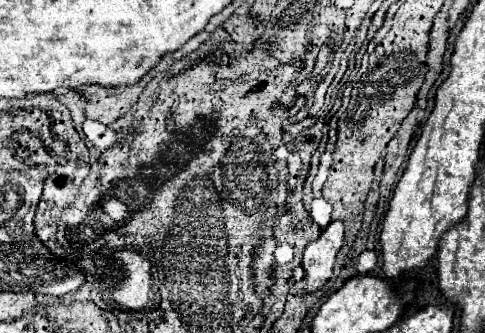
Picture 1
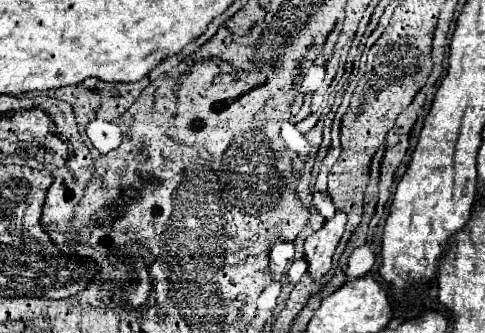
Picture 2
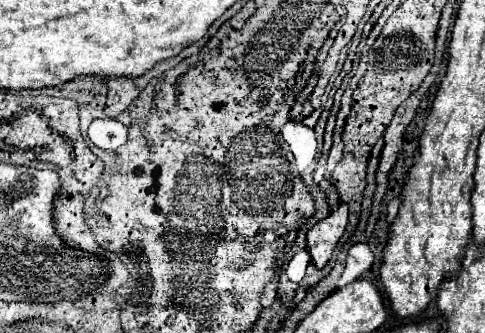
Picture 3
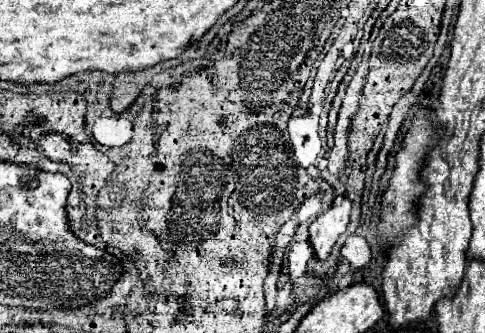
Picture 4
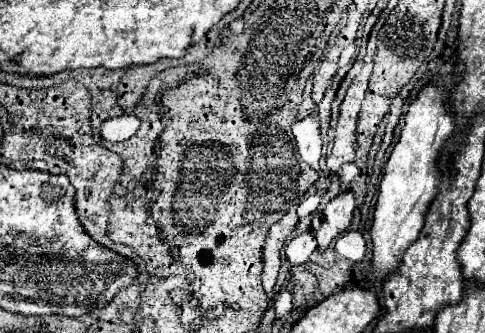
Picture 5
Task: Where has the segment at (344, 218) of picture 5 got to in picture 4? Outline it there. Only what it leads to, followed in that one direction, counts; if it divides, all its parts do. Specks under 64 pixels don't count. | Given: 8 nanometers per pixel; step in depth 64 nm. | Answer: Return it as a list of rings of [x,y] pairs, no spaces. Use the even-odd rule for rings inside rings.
[[[340,198],[336,206],[330,206],[328,212],[320,214],[316,222],[310,224],[310,244],[314,248],[314,256],[318,260],[326,260],[332,246],[340,238],[340,234],[348,226],[352,202],[348,198]]]

